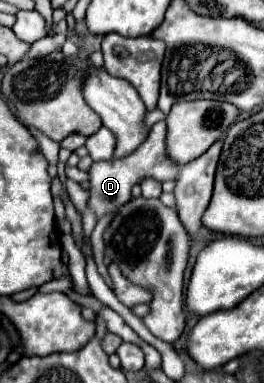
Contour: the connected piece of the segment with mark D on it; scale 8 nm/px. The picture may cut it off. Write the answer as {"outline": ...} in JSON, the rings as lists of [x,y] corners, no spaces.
{"outline":[[[158,121],[146,141],[128,157],[114,157],[110,161],[98,161],[92,163],[88,175],[90,175],[90,199],[88,199],[88,207],[94,211],[94,215],[100,219],[106,213],[114,213],[118,207],[122,207],[124,203],[132,198],[132,187],[138,185],[144,177],[152,177],[156,181],[166,181],[166,179],[174,179],[178,173],[178,167],[166,157],[166,147],[164,147],[164,135],[166,135],[166,123]]]}

